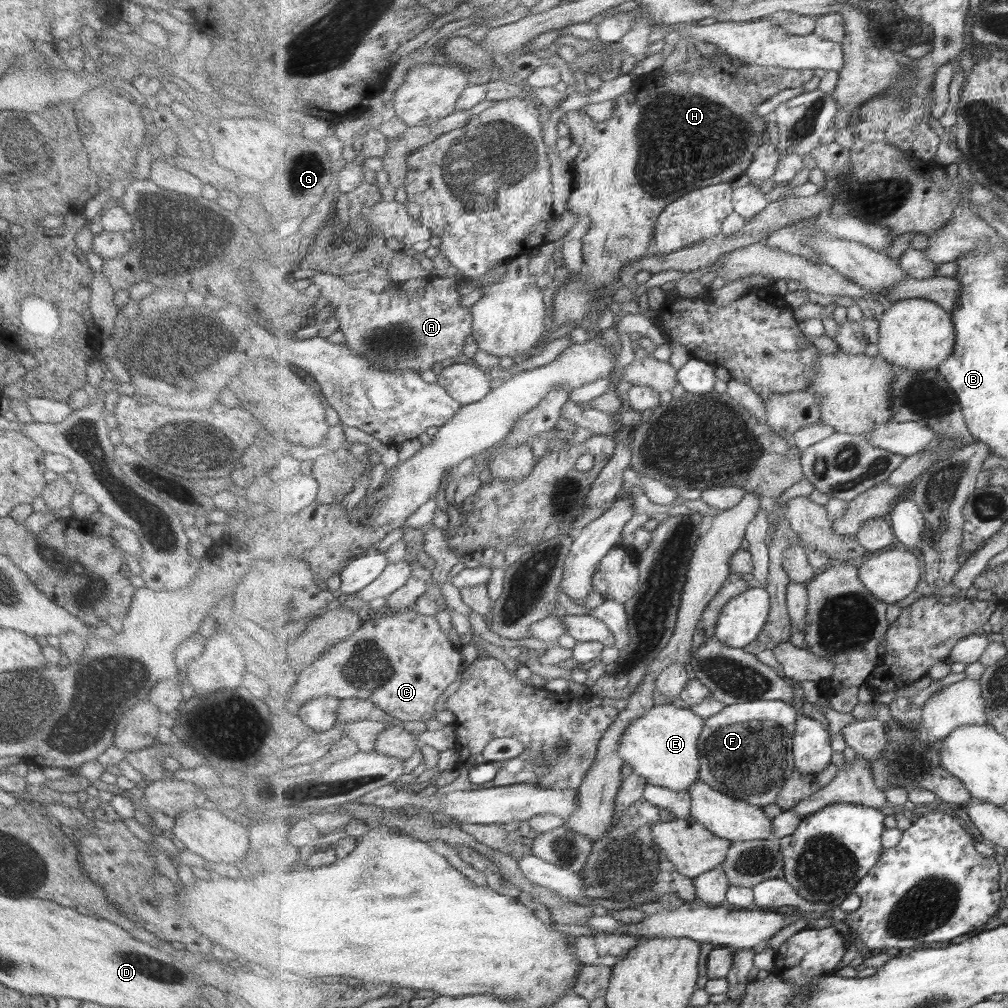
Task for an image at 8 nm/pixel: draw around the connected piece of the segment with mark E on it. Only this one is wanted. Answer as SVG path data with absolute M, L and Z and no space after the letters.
M657 705L645 716L634 720L623 735L621 756L633 772L646 778L649 785L661 785L674 791L689 791L700 779L700 736L706 718L693 709L675 705Z

